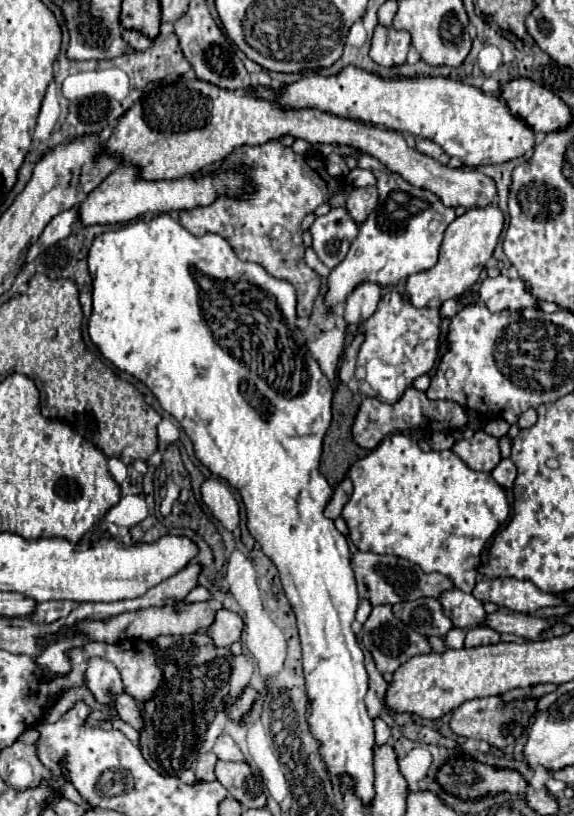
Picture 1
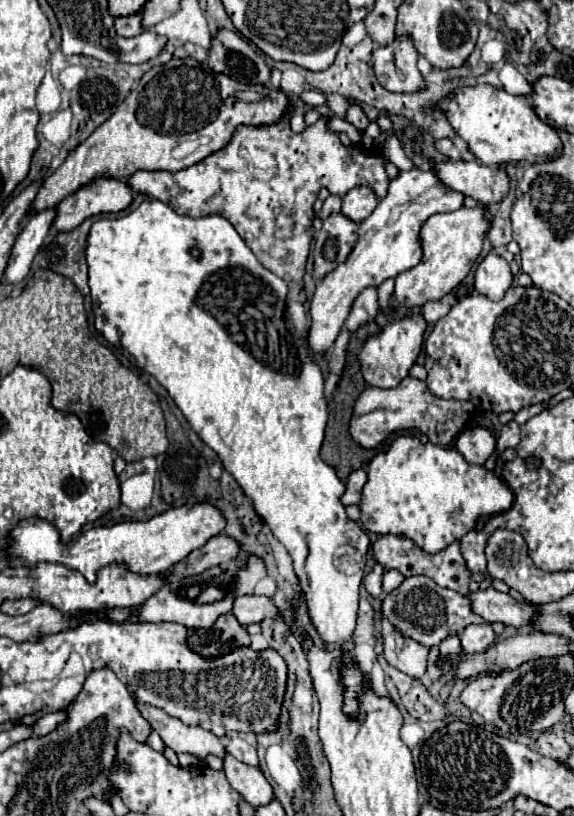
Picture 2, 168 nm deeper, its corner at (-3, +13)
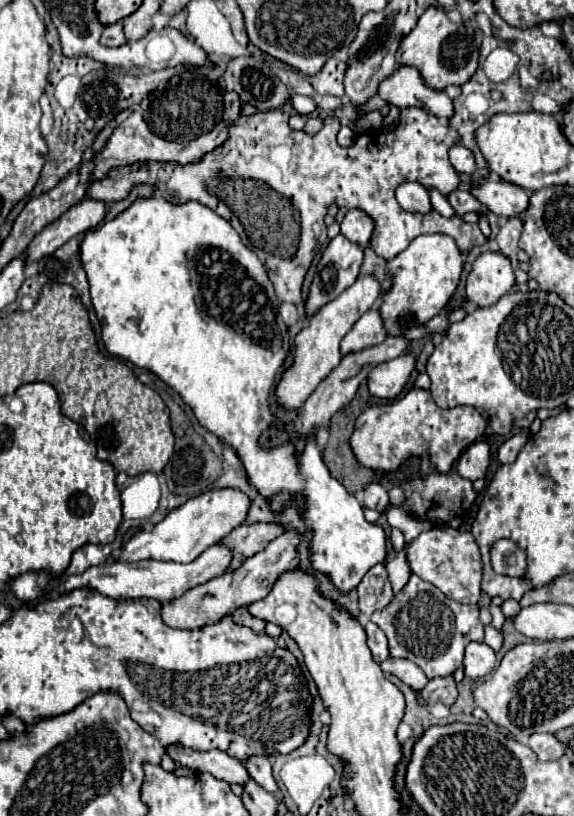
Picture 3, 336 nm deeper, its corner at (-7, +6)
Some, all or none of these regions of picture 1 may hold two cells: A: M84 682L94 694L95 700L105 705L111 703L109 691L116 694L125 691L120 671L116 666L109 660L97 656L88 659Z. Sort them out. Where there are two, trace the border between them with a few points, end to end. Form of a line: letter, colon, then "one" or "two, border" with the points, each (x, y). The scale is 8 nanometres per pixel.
A: one

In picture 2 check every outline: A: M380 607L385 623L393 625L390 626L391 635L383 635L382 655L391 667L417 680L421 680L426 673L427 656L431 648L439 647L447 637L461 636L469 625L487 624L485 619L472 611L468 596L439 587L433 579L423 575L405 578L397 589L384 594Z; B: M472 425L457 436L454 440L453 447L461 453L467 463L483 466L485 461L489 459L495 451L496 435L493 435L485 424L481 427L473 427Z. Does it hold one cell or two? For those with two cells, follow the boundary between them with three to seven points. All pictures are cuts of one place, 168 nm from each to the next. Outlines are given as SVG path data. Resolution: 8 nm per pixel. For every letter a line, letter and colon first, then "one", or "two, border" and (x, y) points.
A: two, border (391, 629), (397, 630), (405, 637), (414, 639), (429, 649)
B: one

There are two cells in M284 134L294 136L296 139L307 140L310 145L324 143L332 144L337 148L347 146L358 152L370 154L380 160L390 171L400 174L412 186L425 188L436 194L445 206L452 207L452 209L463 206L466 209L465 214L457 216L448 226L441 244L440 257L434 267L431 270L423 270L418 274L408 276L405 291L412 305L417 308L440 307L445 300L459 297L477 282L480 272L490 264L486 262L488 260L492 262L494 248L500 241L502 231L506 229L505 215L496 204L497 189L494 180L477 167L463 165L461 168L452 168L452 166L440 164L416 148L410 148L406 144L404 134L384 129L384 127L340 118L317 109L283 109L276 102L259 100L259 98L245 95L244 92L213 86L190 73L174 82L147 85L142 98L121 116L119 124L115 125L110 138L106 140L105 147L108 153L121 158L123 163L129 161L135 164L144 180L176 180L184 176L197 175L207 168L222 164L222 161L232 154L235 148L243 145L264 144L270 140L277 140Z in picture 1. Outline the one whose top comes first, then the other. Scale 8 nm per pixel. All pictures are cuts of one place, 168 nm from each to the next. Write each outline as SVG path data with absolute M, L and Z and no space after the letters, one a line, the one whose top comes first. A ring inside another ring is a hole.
M192 73L174 82L147 85L142 98L121 116L105 147L108 153L121 158L123 163L129 161L135 164L144 180L176 180L222 164L235 148L264 144L284 134L307 140L310 145L347 146L370 154L412 186L436 194L445 206L452 209L457 206L466 210L485 208L497 201L496 184L487 174L477 167L463 165L452 168L440 164L416 148L410 148L404 134L317 109L283 109L276 102L213 86Z
M489 204L485 208L471 208L466 210L465 214L457 216L457 218L448 226L444 235L444 241L441 244L440 257L431 270L423 270L418 274L408 276L406 280L405 291L412 305L417 308L440 307L445 300L457 298L466 290L470 290L471 286L480 278L480 272L488 266L488 260L492 262L492 254L500 241L502 231L506 229L505 215L497 204Z

